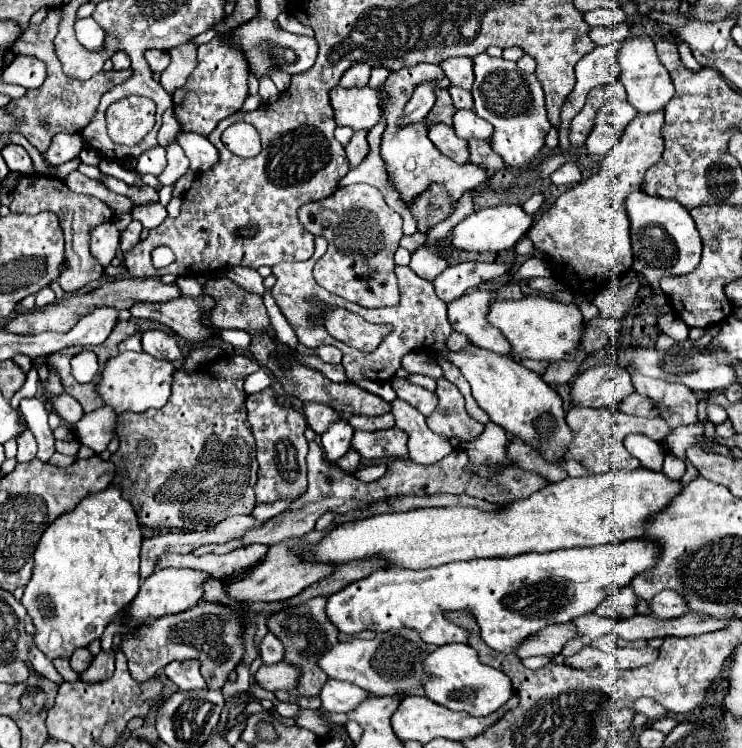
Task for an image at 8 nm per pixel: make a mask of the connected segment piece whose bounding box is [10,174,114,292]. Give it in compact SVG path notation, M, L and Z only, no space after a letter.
M24 176L18 186L12 192L12 204L10 204L10 212L12 214L36 214L36 212L56 212L60 216L60 224L66 236L66 262L64 262L64 270L60 272L60 286L64 292L76 292L82 286L86 286L88 282L96 280L102 276L102 266L92 258L90 250L88 250L88 232L92 226L102 224L102 222L112 222L114 220L114 212L112 208L108 208L108 204L102 204L98 198L94 196L82 196L82 194L68 194L66 184L60 178L54 176Z

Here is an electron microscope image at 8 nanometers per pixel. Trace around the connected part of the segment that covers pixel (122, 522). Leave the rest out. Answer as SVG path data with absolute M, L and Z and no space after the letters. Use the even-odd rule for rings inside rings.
M108 486L98 494L86 496L74 510L62 514L54 520L42 534L36 552L34 552L34 572L24 588L22 604L28 610L28 616L34 622L36 646L46 654L46 658L70 658L76 648L88 646L92 640L98 640L104 628L114 620L114 616L132 602L140 588L140 546L142 530L138 516L128 500L122 498L118 486Z

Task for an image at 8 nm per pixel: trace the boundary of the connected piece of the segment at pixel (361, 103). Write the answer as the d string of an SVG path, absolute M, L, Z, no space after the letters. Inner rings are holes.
M370 86L362 88L332 88L330 102L334 108L334 120L338 126L350 126L354 130L370 130L382 118L378 90Z

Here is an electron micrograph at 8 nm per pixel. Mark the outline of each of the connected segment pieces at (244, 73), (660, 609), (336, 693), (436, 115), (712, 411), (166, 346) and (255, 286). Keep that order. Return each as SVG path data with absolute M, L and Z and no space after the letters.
M214 38L208 44L198 48L198 66L188 76L186 84L178 88L174 98L174 114L184 132L198 132L208 136L222 118L238 112L248 98L248 64L244 64L244 56L236 52L236 48L228 48L224 40Z
M674 590L658 592L648 604L650 604L650 616L654 616L656 620L672 620L688 612L684 598Z
M328 680L320 692L322 708L328 712L352 712L368 698L368 692L352 682L342 680Z
M444 90L444 92L440 92L440 96L436 98L436 104L434 104L428 120L452 124L452 112L456 112L456 108L454 108L454 104L452 104L452 98L450 98L448 90Z
M710 404L708 406L708 420L712 424L722 424L726 420L726 410L722 406L718 406L718 404Z
M148 330L142 334L144 352L158 358L182 358L176 340L162 330Z
M236 266L236 268L228 268L224 272L232 282L236 282L238 286L242 286L248 292L256 292L263 297L264 295L264 278L254 270L254 268L246 268L246 266Z

